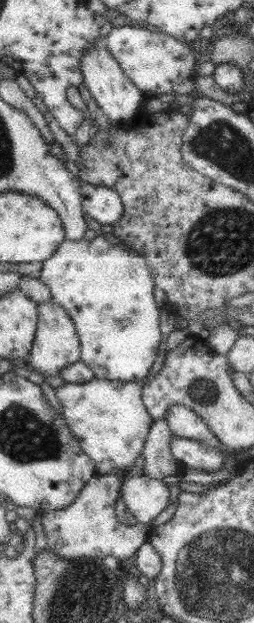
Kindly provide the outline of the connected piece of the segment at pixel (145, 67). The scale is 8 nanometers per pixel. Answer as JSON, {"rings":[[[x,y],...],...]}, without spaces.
{"rings":[[[125,26],[113,29],[108,39],[108,46],[130,81],[149,96],[161,96],[173,92],[190,96],[195,92],[194,81],[198,75],[193,67],[196,64],[196,56],[183,41],[161,31],[152,33],[146,26],[144,28]]]}

